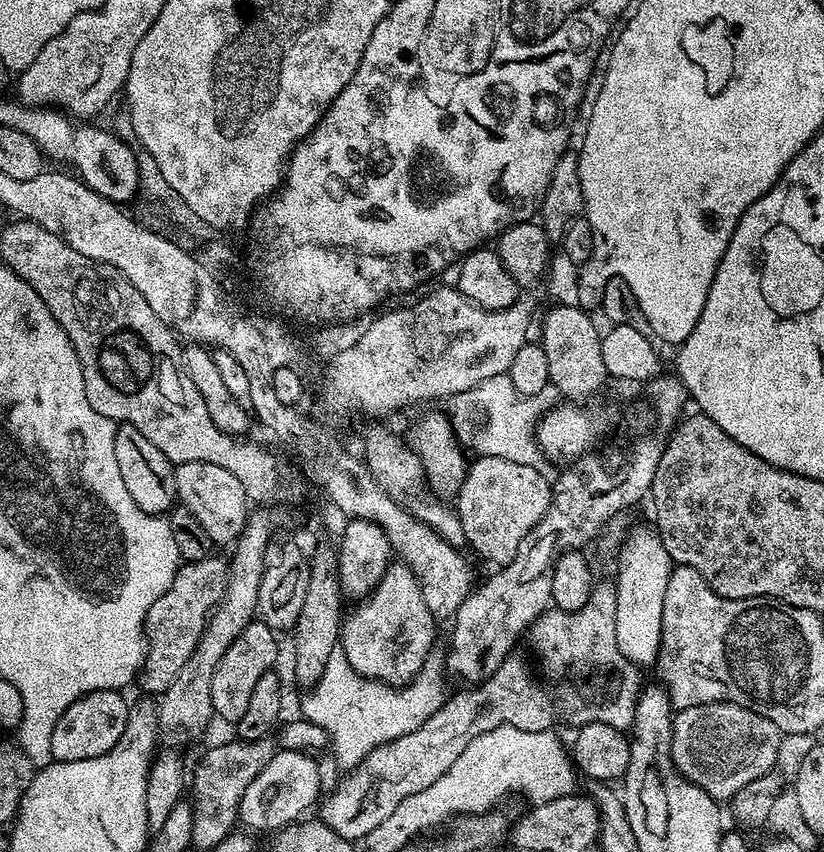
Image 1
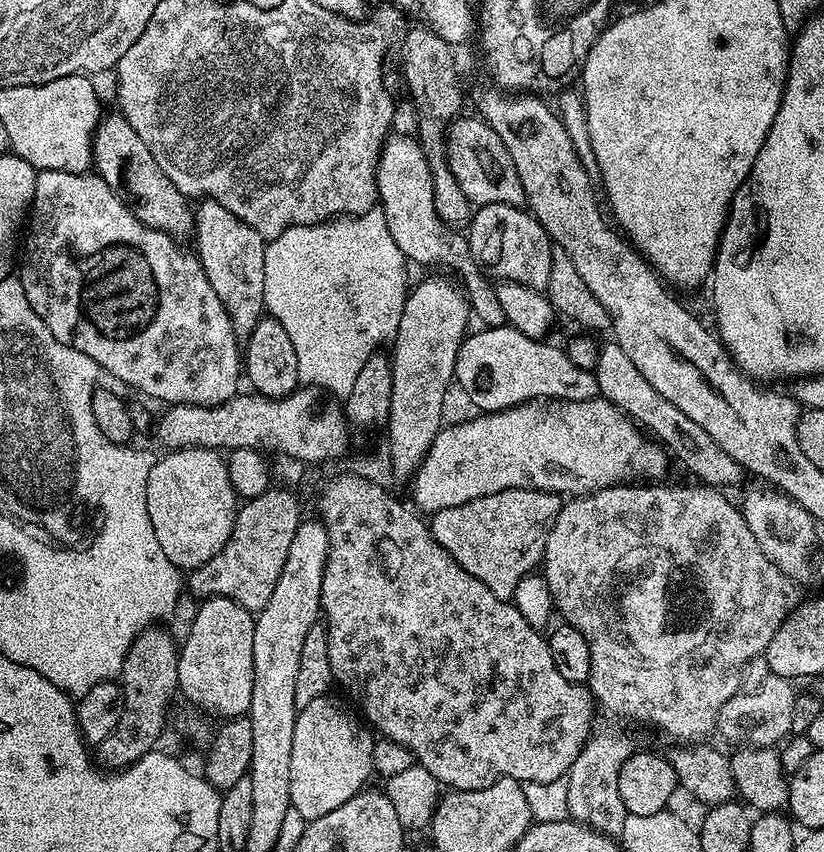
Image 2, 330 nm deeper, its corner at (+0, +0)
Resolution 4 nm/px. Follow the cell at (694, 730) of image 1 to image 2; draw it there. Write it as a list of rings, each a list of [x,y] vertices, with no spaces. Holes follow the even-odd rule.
[[[768,674],[765,677],[760,688],[754,689],[753,692],[747,690],[737,692],[730,698],[730,702],[726,702],[726,706],[722,706],[718,714],[715,731],[721,732],[732,746],[770,748],[779,745],[792,732],[797,689],[792,689],[795,688],[793,681],[784,680],[781,676]]]

